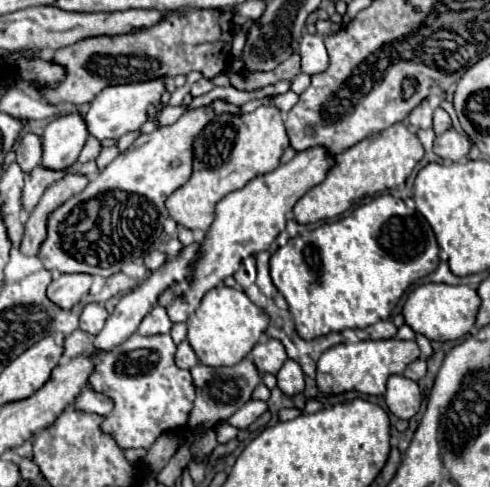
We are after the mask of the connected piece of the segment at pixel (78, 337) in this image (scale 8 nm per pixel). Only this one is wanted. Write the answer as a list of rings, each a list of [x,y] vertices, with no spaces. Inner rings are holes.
[[[75,330],[65,338],[65,346],[63,346],[63,354],[67,358],[75,358],[87,350],[93,348],[93,334],[85,334],[83,330]]]

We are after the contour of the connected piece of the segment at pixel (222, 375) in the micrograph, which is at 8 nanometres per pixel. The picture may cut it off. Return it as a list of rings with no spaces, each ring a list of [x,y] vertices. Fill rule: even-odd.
[[[243,358],[239,364],[229,368],[211,368],[197,364],[191,368],[191,376],[195,386],[195,402],[187,422],[187,428],[191,432],[211,428],[217,420],[227,420],[229,416],[233,416],[239,408],[243,408],[251,400],[253,388],[261,382],[261,374],[257,372],[255,364],[249,358]]]

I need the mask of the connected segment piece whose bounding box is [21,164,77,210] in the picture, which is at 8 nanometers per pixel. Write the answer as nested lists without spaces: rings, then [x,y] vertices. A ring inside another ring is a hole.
[[[77,164],[75,168],[67,168],[67,170],[51,170],[51,168],[45,168],[45,166],[37,166],[33,168],[27,176],[25,176],[25,186],[23,186],[23,208],[25,210],[31,210],[35,208],[35,204],[39,202],[39,198],[43,196],[43,192],[55,184],[57,180],[61,180],[65,174],[69,172],[75,172],[77,170]]]

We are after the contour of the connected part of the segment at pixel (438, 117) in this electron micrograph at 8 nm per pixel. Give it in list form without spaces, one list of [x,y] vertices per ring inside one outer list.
[[[437,108],[435,114],[433,114],[433,130],[435,134],[443,134],[451,128],[451,118],[449,114],[443,110],[443,108]]]

